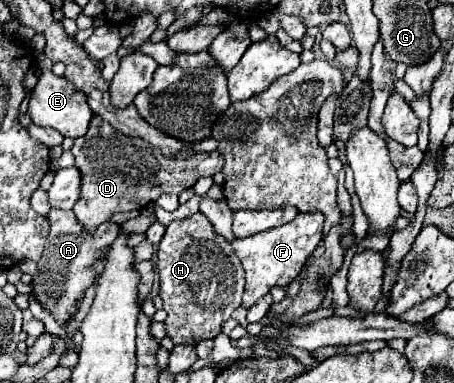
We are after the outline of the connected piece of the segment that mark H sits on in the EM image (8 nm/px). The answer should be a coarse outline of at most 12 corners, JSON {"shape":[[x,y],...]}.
{"shape":[[202,213],[172,221],[156,267],[174,345],[214,339],[242,263]]}

